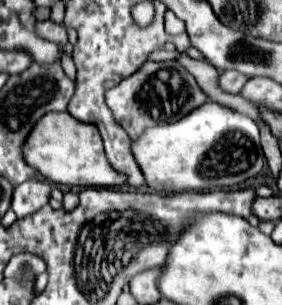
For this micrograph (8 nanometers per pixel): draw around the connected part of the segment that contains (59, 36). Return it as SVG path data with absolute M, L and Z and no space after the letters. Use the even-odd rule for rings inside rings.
M50 20L36 22L34 30L36 30L36 34L38 34L40 38L44 38L44 40L50 40L50 42L56 42L56 44L66 44L66 42L68 42L68 36L66 36L64 26L52 24Z

